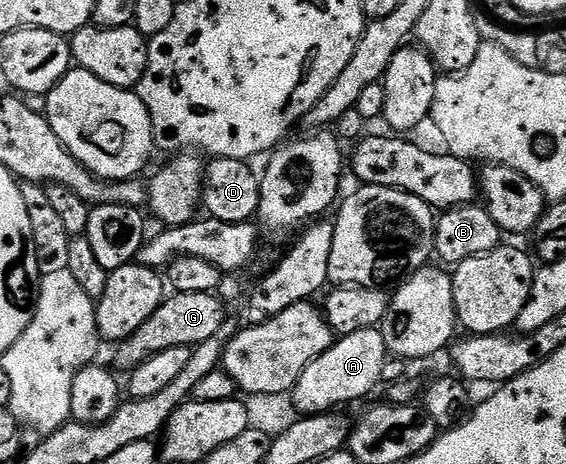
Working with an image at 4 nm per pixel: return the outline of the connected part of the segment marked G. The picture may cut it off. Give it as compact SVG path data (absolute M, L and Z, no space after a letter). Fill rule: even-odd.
M174 292L167 295L162 305L132 334L127 340L121 341L114 352L115 369L126 368L133 370L139 368L148 358L160 354L160 350L172 350L172 346L184 346L193 349L195 346L208 342L220 330L220 326L228 319L227 305L224 304L215 293L208 294L184 294Z

